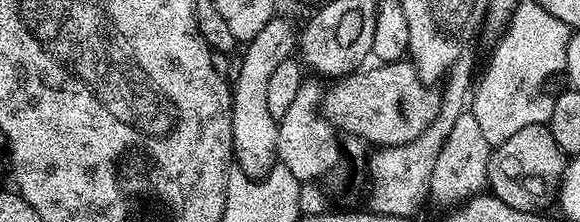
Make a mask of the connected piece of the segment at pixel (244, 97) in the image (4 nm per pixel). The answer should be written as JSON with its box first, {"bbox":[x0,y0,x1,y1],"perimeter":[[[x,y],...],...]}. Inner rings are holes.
{"bbox":[232,18,296,178],"perimeter":[[[275,18],[245,45],[246,53],[238,64],[238,77],[232,80],[232,142],[236,166],[244,174],[261,178],[267,176],[278,158],[278,121],[268,111],[268,81],[282,60],[291,59],[296,52],[296,28],[285,18]]]}

